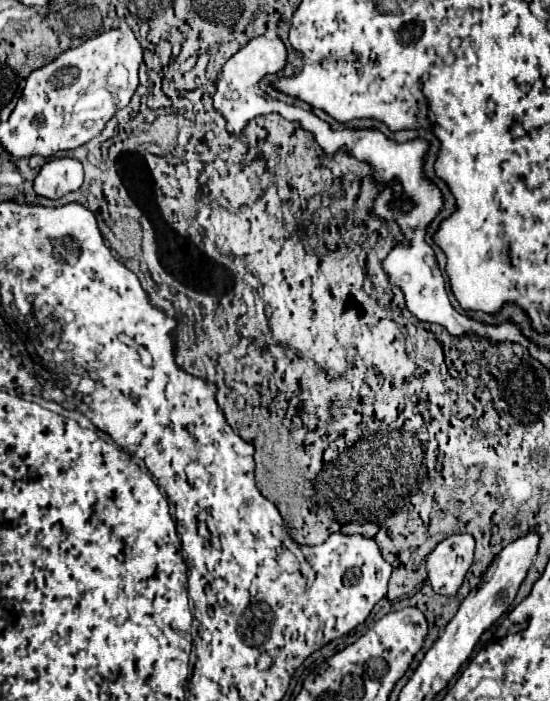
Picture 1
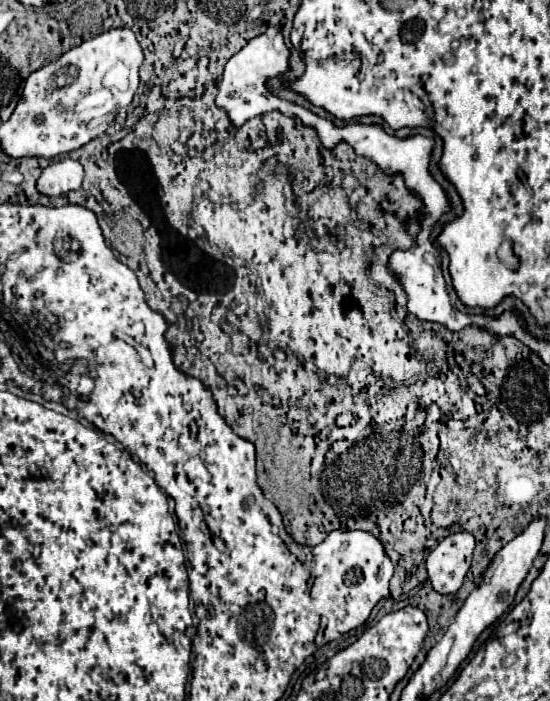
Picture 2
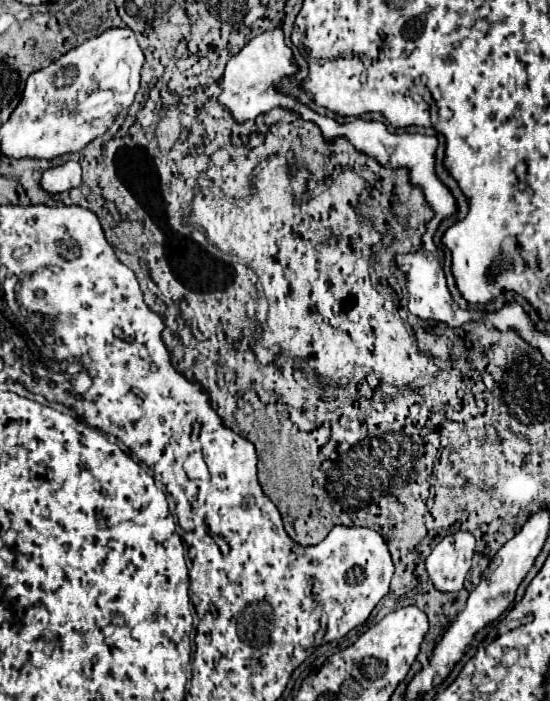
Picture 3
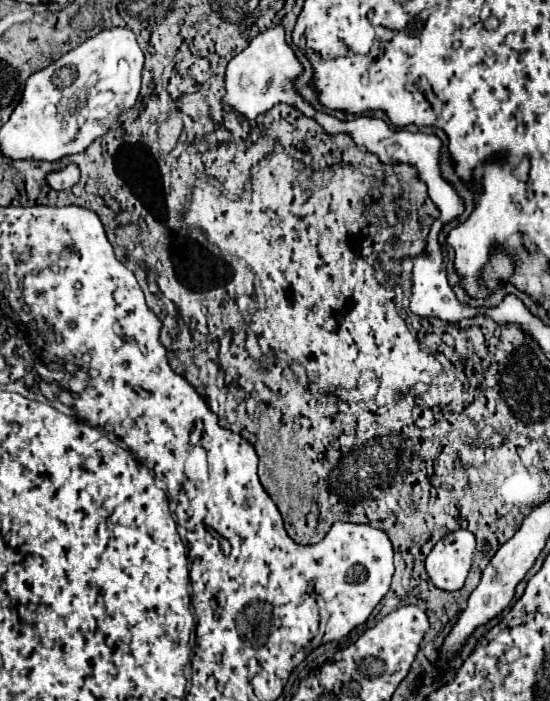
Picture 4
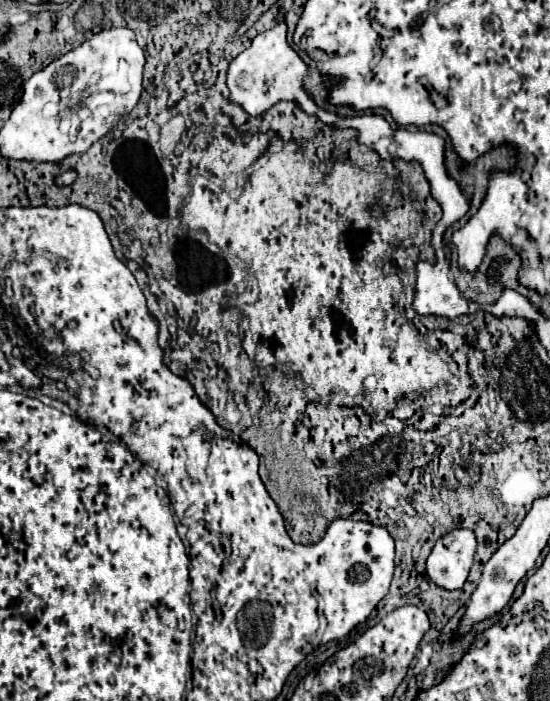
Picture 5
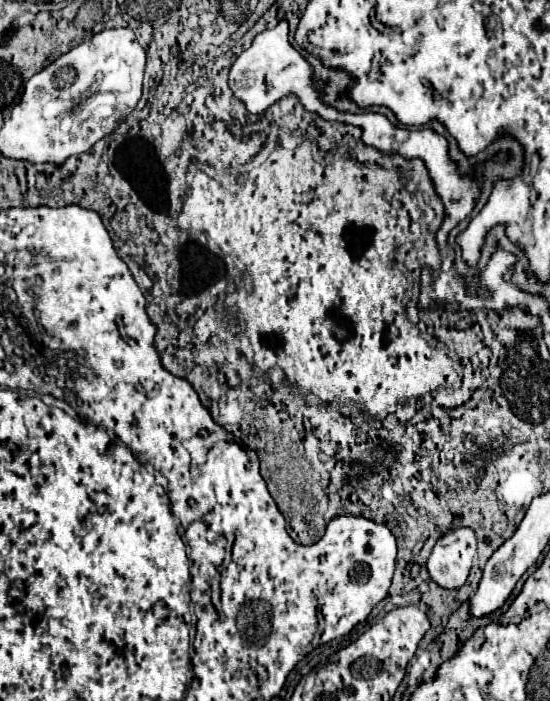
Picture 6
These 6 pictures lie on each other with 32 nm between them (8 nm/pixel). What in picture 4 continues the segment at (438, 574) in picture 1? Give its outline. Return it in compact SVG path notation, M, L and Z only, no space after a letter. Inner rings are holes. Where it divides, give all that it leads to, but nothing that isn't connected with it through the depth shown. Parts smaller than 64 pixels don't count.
M456 530L444 536L426 558L426 572L436 588L460 590L472 566L476 540L468 530Z

